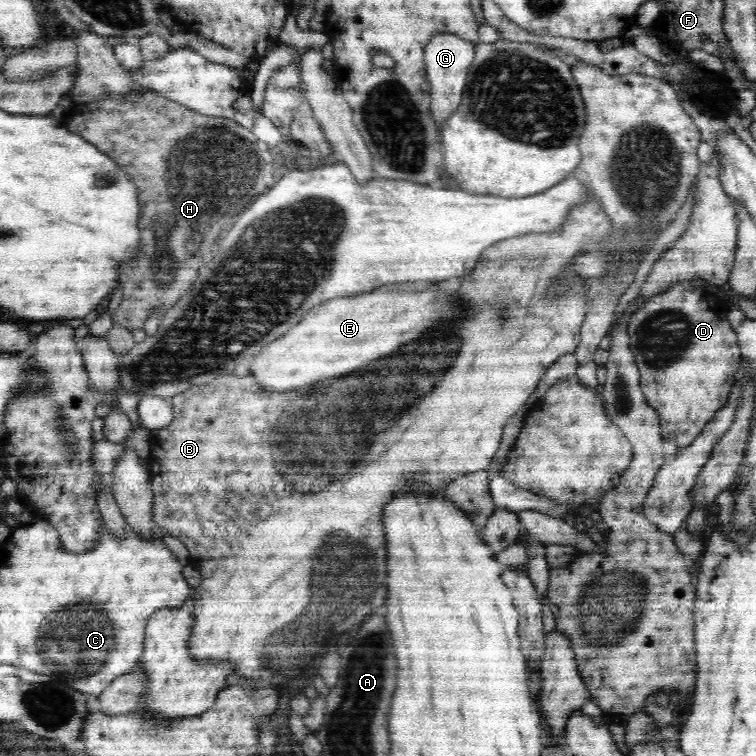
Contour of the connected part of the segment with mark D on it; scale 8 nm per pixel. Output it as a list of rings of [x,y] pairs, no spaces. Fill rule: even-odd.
[[[689,281],[680,282],[667,292],[648,298],[630,315],[632,318],[628,326],[628,340],[640,368],[640,384],[646,403],[658,411],[664,440],[672,440],[672,444],[680,449],[687,447],[716,412],[728,404],[740,364],[736,331],[724,312],[714,311],[714,298],[706,294],[706,290],[692,287]]]

